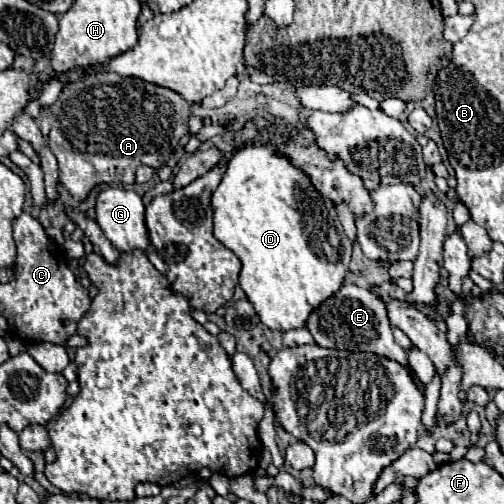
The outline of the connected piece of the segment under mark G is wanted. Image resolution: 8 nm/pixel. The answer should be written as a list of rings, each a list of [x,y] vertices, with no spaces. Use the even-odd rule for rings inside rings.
[[[109,186],[103,192],[99,192],[95,204],[95,220],[101,226],[107,240],[119,252],[131,252],[133,248],[145,250],[149,244],[149,234],[145,226],[145,206],[141,202],[141,196],[133,190],[125,190],[121,186]]]

